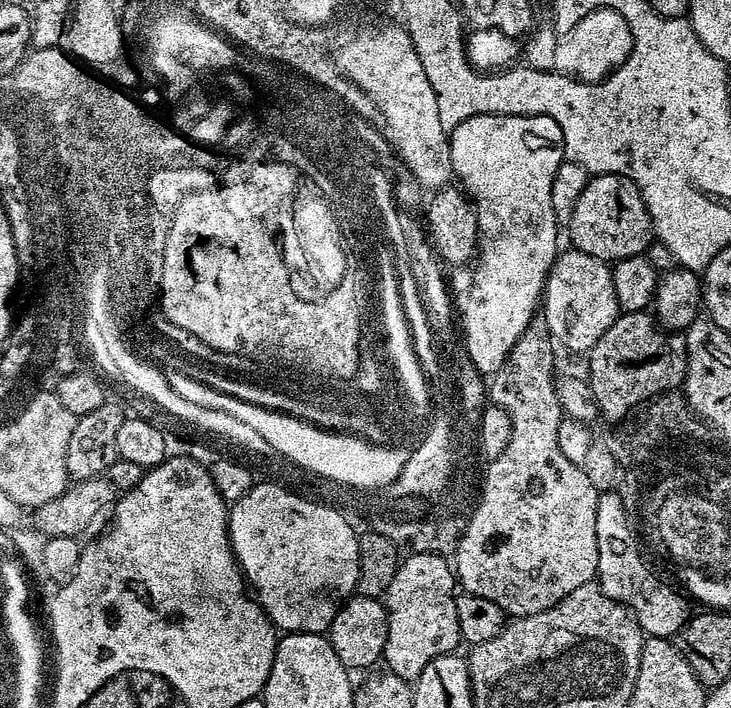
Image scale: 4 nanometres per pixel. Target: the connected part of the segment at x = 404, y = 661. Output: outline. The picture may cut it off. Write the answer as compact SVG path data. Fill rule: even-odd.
M408 554L401 559L398 574L394 574L394 582L383 597L388 610L388 637L382 660L387 671L414 682L434 658L449 655L455 649L452 647L461 643L454 595L457 588L453 565L445 557Z

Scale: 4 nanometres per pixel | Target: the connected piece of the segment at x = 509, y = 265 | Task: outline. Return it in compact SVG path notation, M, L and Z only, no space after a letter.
M482 112L478 116L470 116L461 121L456 128L451 129L450 136L452 141L446 144L446 156L450 161L450 168L456 171L456 176L461 180L463 191L471 198L474 203L476 213L476 229L478 235L478 255L475 257L476 273L472 276L472 285L468 288L468 301L464 304L464 309L458 312L458 320L464 323L464 336L462 332L462 347L468 352L469 358L473 360L474 366L481 374L495 374L504 361L507 360L513 345L517 344L521 336L528 331L533 323L532 315L537 315L538 305L544 295L544 279L548 277L548 271L552 267L557 255L556 248L556 228L558 221L555 214L548 210L546 205L549 203L551 194L551 184L554 182L555 172L558 170L562 161L562 141L558 122L549 116L494 116L490 112Z

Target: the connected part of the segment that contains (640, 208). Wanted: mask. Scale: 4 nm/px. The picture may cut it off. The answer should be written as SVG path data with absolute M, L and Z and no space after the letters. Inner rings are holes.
M613 172L589 175L585 189L578 194L578 198L573 204L572 213L566 223L566 229L568 229L568 240L572 243L569 245L575 251L590 254L596 260L605 262L615 262L625 260L631 256L641 255L654 236L652 220L648 216L644 200L640 197L636 185L628 177L616 176Z

